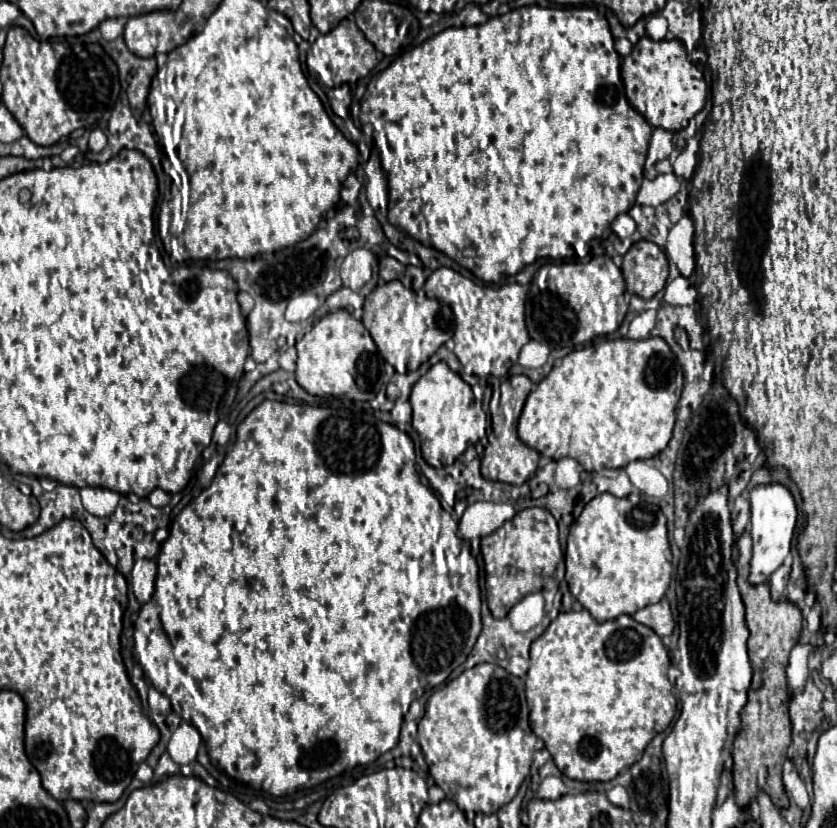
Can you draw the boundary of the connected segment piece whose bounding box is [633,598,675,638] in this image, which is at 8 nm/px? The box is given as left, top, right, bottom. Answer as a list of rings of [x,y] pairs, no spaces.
[[[667,598],[659,600],[657,604],[645,606],[643,610],[637,610],[637,612],[633,614],[633,618],[635,618],[639,624],[645,624],[645,626],[649,626],[651,630],[655,630],[661,638],[663,638],[663,636],[671,636],[671,632],[673,632],[673,628],[675,628],[675,622],[673,622],[673,616],[671,616]]]

